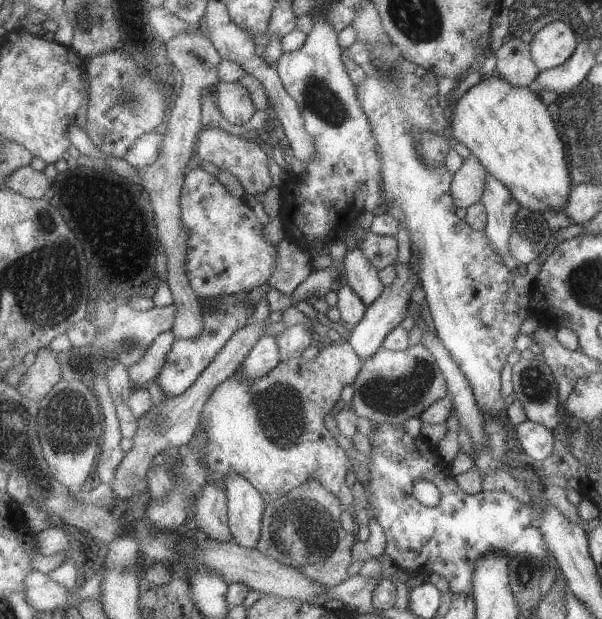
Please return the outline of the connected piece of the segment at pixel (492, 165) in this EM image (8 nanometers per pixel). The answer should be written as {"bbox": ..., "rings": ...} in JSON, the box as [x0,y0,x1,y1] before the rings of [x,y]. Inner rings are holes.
{"bbox":[447,74,571,212],"rings":[[[497,74],[480,78],[472,84],[459,99],[449,116],[447,135],[451,142],[463,144],[471,156],[483,165],[484,171],[499,180],[511,193],[520,207],[531,212],[545,212],[546,209],[560,211],[565,206],[567,194],[571,190],[571,178],[567,161],[563,154],[563,142],[547,113],[547,107],[530,86],[511,86]]]}

